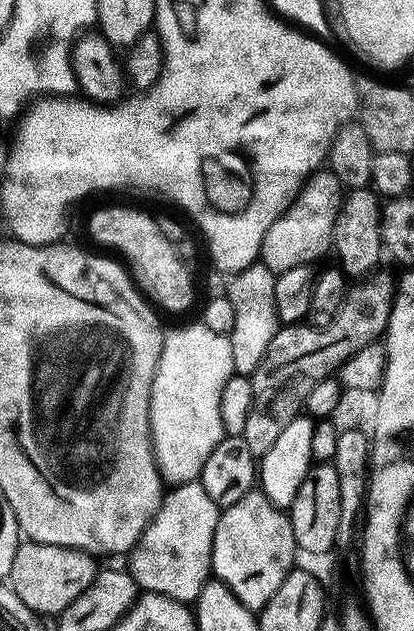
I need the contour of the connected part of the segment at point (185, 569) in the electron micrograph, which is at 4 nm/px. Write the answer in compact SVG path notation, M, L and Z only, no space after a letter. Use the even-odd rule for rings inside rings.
M198 481L175 486L168 492L143 535L129 550L126 568L137 588L165 594L175 601L192 603L212 573L213 537L220 507Z

